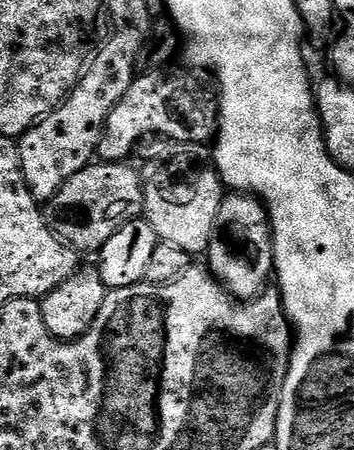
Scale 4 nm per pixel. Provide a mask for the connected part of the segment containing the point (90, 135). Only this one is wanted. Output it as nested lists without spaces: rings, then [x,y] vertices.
[[[121,29],[103,46],[103,51],[90,63],[89,69],[67,96],[67,101],[18,139],[19,159],[23,175],[31,194],[41,204],[50,202],[52,196],[75,174],[92,165],[96,157],[103,129],[107,127],[113,108],[129,92],[137,77],[139,49],[145,41],[144,35],[135,29]]]

